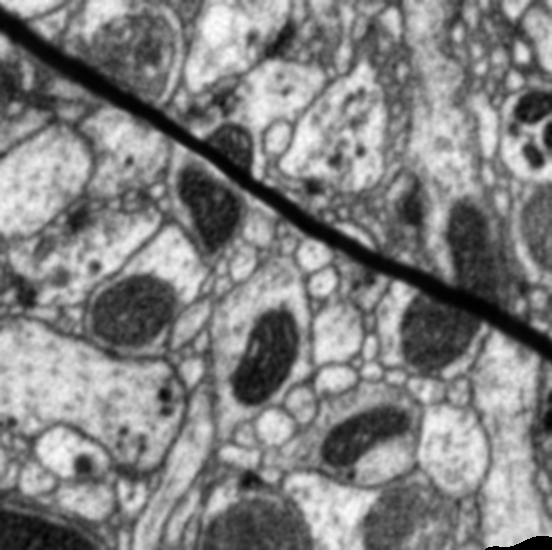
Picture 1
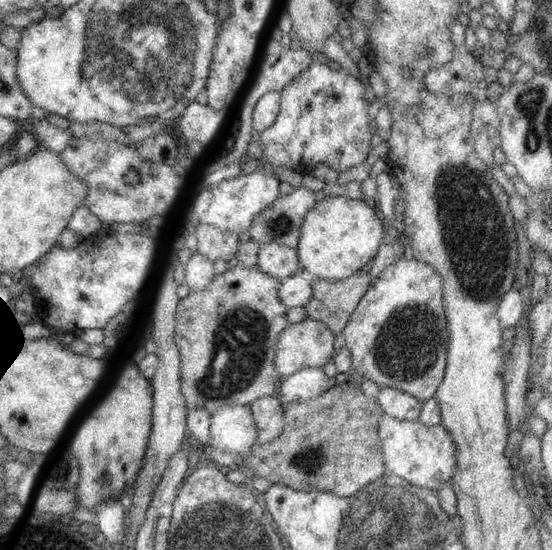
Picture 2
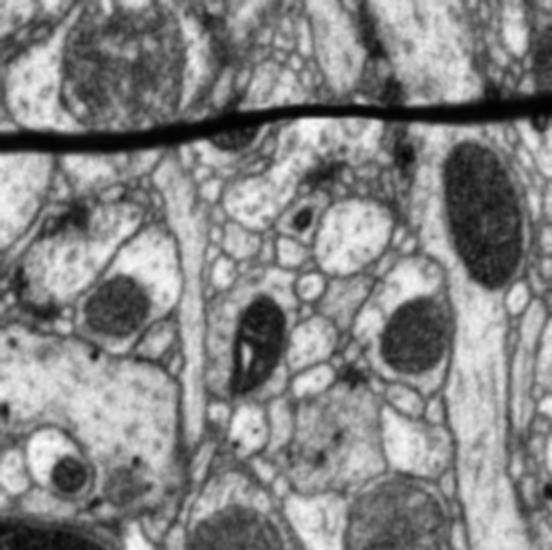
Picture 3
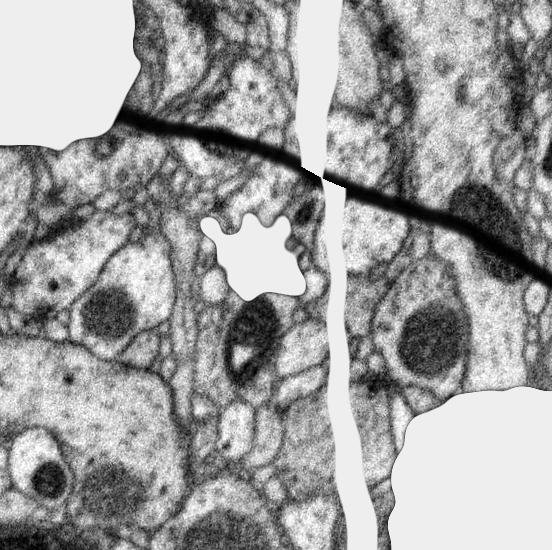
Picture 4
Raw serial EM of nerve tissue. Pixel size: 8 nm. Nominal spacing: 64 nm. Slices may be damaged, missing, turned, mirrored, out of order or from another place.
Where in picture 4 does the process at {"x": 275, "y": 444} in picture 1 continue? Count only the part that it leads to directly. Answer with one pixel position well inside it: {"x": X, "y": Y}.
{"x": 235, "y": 427}

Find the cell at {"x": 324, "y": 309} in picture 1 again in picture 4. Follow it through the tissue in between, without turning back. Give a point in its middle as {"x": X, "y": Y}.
{"x": 305, "y": 344}

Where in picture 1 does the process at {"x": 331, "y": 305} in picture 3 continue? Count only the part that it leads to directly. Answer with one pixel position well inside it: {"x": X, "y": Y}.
{"x": 366, "y": 282}

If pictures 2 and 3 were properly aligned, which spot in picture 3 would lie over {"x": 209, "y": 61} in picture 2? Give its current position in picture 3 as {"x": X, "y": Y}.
{"x": 197, "y": 78}

